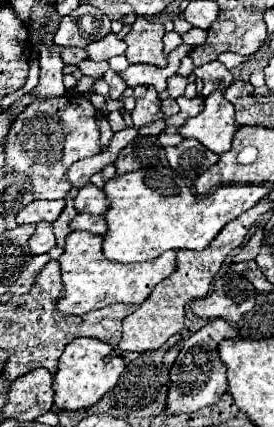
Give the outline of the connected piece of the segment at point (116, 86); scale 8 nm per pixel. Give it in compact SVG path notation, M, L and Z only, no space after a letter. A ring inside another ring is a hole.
M108 70L108 72L104 74L104 80L106 80L108 86L110 86L110 98L112 98L112 100L120 100L120 98L122 98L122 92L126 90L126 82L124 82L114 70Z

